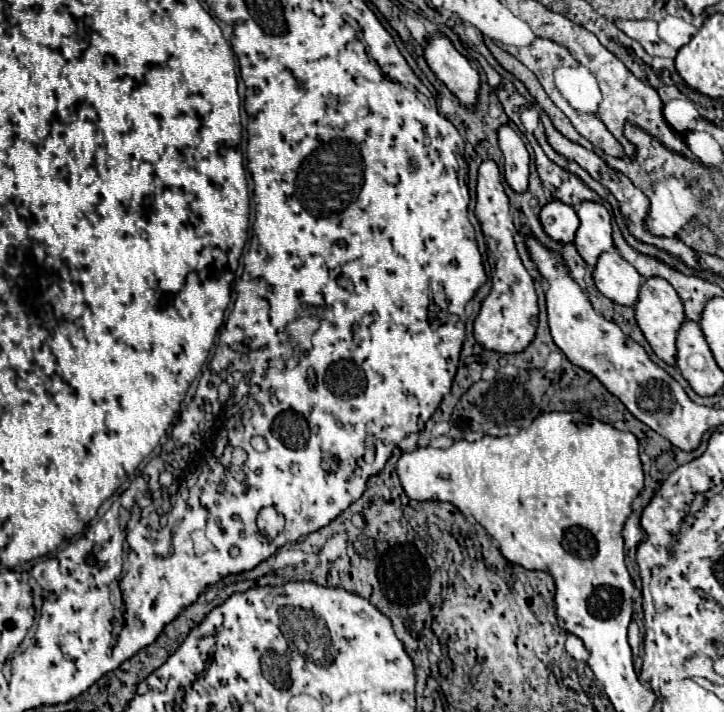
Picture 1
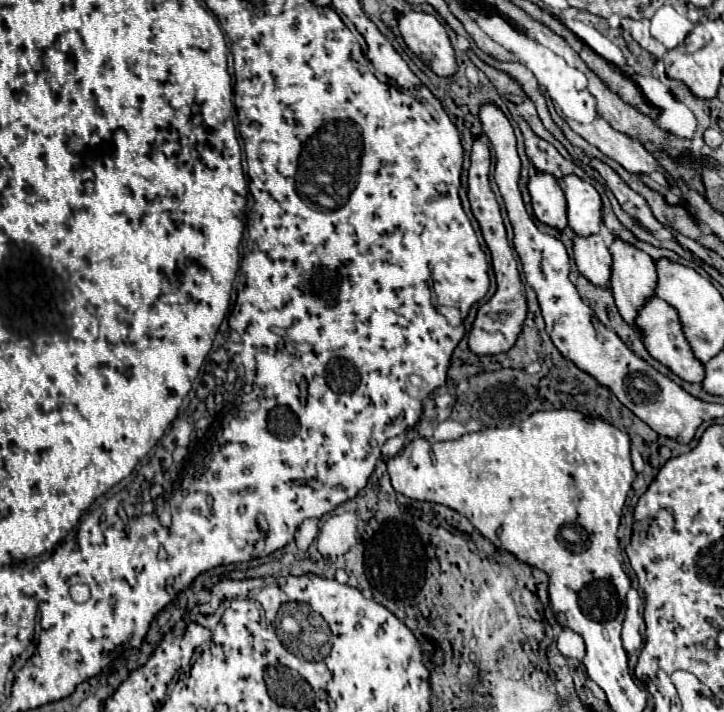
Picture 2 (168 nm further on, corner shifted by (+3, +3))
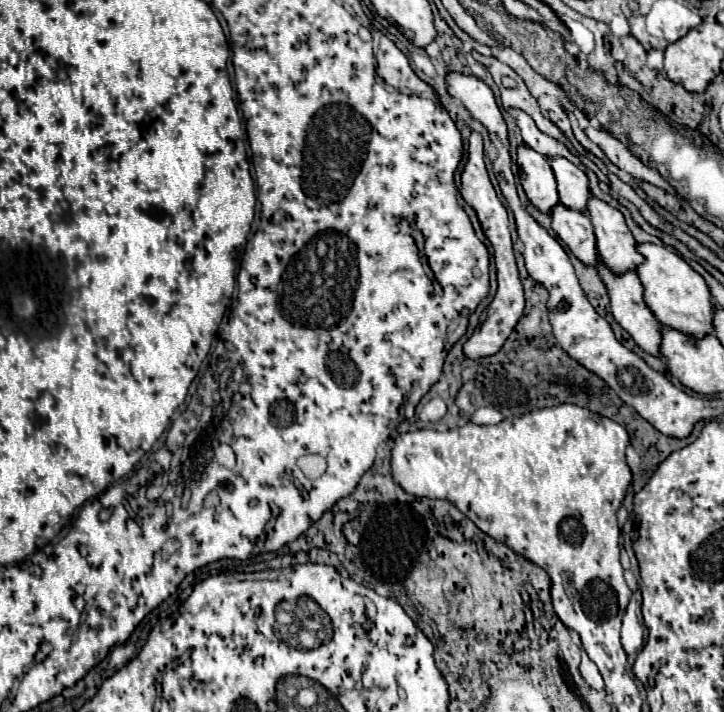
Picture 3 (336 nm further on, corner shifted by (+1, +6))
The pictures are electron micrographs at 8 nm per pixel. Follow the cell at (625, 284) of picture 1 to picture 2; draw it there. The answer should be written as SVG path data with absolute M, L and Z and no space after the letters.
M574 235L574 261L578 271L594 285L608 287L608 247L600 235Z

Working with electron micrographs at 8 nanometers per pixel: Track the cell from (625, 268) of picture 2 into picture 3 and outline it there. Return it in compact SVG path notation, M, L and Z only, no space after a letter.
M598 198L588 200L588 212L596 234L596 244L600 258L614 270L614 274L622 274L622 270L634 270L638 262L642 262L642 254L634 250L634 236L628 230L624 216Z

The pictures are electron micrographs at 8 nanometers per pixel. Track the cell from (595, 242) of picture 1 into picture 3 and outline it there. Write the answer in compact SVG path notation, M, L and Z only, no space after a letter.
M554 158L550 160L550 166L558 182L560 202L564 206L570 206L572 210L582 210L582 214L586 214L586 198L590 198L592 194L588 176L566 158Z

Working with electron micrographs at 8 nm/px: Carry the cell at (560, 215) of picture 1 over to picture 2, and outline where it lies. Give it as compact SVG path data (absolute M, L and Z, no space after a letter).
M536 171L528 179L528 193L532 197L532 211L538 221L564 229L568 225L564 213L564 193L560 193L560 183L550 175Z

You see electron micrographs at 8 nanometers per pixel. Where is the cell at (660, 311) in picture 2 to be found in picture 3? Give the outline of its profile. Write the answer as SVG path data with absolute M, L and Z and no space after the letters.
M602 262L598 264L598 272L602 282L608 288L610 294L610 308L614 314L614 320L634 338L634 342L648 354L652 356L660 356L660 344L662 344L662 322L658 322L658 318L654 318L654 314L650 314L650 308L646 306L646 300L642 298L642 282L638 282L638 276L634 272L626 272L622 276L612 274Z

